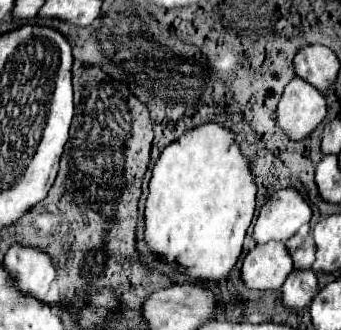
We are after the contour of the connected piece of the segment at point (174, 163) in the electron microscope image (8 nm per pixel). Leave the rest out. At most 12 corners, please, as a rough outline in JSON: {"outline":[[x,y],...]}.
{"outline":[[233,133],[165,147],[145,245],[193,281],[241,255],[257,187]]}

